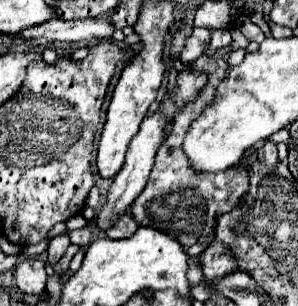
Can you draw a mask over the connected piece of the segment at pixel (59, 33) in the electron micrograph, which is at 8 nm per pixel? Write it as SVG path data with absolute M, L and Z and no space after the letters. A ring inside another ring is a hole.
M53 18L41 26L21 32L21 36L33 40L37 46L47 46L55 40L81 42L81 40L103 40L111 38L115 26L111 18L85 18L85 20L61 20Z

